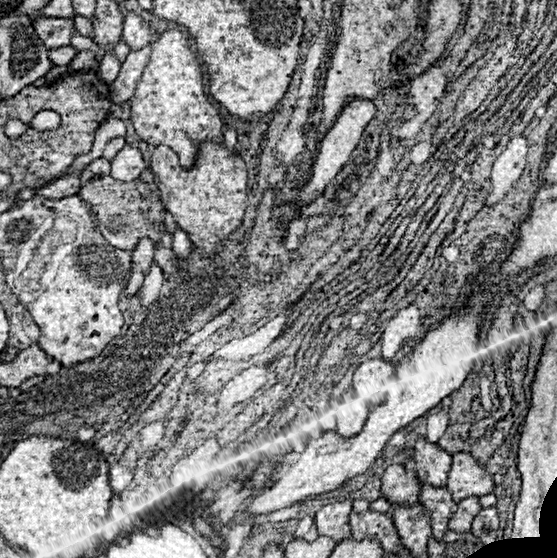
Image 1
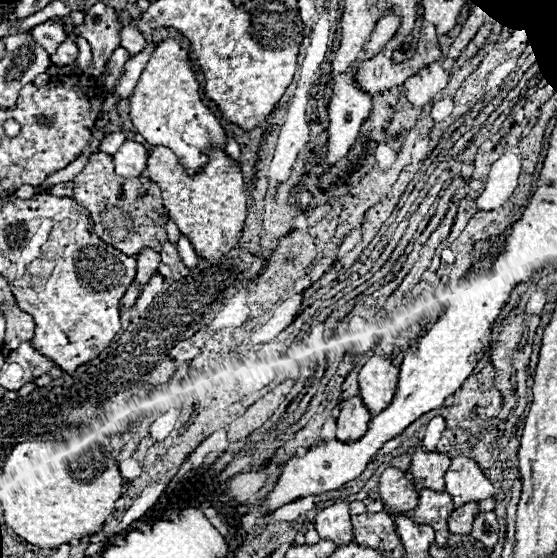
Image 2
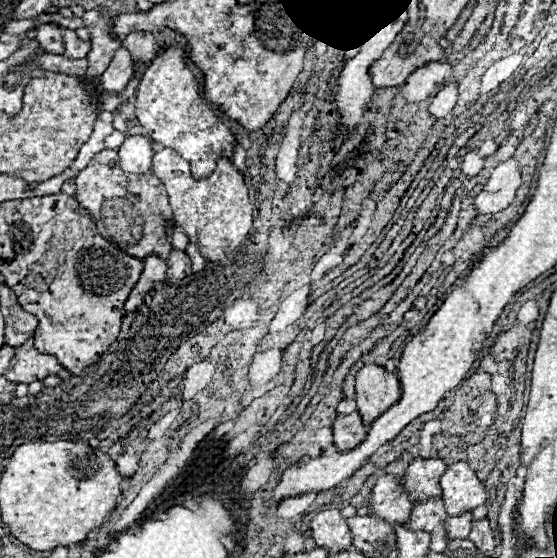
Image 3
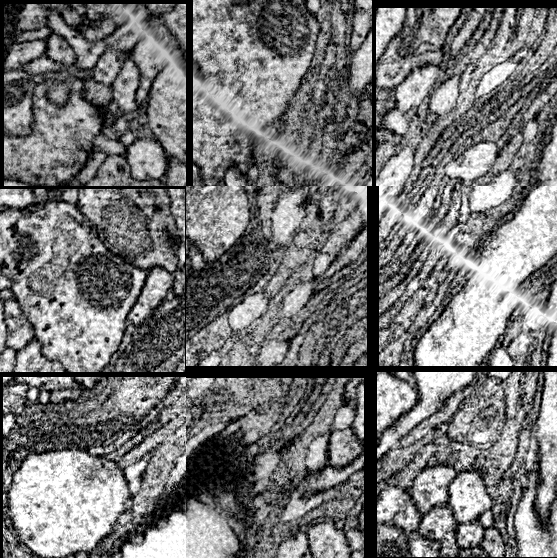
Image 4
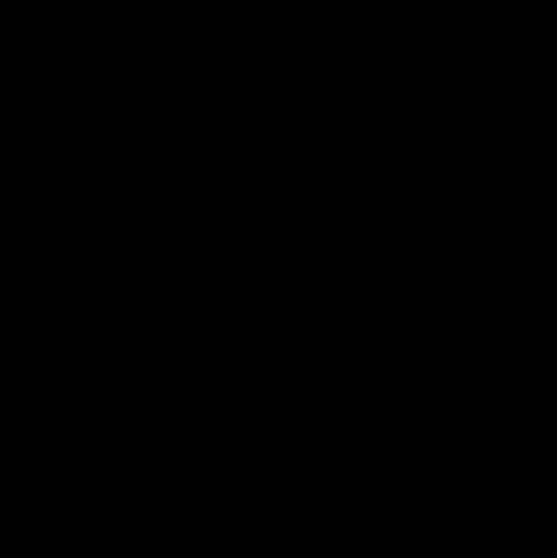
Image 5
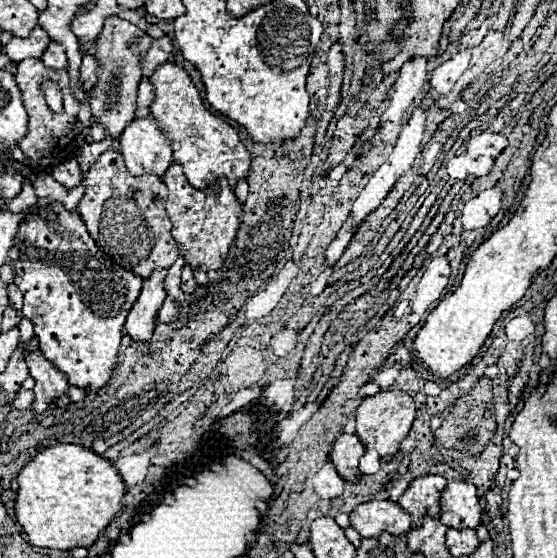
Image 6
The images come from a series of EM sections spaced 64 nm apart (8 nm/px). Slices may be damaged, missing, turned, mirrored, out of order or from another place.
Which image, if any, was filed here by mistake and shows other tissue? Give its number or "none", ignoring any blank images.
none

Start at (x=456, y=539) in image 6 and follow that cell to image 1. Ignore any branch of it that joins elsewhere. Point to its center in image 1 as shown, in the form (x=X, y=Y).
(x=461, y=522)

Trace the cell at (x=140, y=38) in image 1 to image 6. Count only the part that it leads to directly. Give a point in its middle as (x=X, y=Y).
(x=162, y=51)

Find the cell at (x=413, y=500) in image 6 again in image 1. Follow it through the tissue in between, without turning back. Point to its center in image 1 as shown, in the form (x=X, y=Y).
(x=431, y=463)

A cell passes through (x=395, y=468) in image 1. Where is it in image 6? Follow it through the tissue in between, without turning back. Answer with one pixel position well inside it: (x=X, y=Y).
(x=380, y=516)

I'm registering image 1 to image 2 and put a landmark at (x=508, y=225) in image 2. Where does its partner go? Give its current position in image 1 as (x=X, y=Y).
(x=509, y=225)

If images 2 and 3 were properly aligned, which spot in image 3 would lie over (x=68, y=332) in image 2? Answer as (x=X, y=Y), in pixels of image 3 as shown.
(x=72, y=330)

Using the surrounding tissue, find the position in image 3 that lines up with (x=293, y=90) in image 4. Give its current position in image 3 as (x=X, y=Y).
(x=291, y=94)

